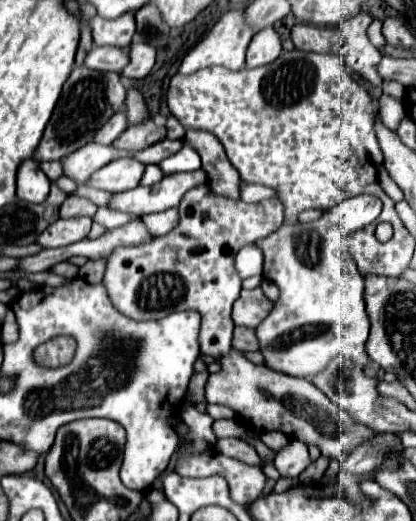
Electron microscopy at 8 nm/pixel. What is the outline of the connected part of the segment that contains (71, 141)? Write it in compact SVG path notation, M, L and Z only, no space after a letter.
M76 66L66 80L60 100L54 108L54 114L46 126L42 136L42 144L38 144L38 152L34 152L34 160L62 160L70 152L86 146L94 140L96 132L110 120L110 116L124 108L126 88L116 72L96 72L86 66Z

